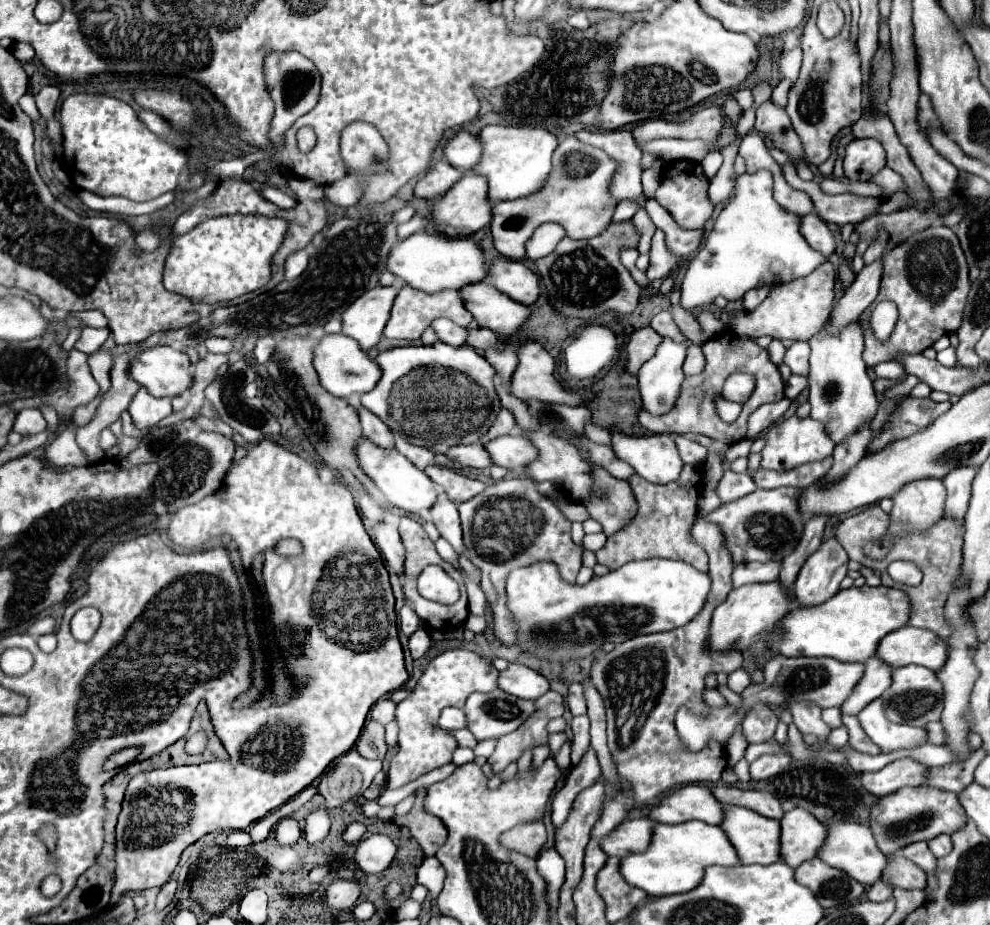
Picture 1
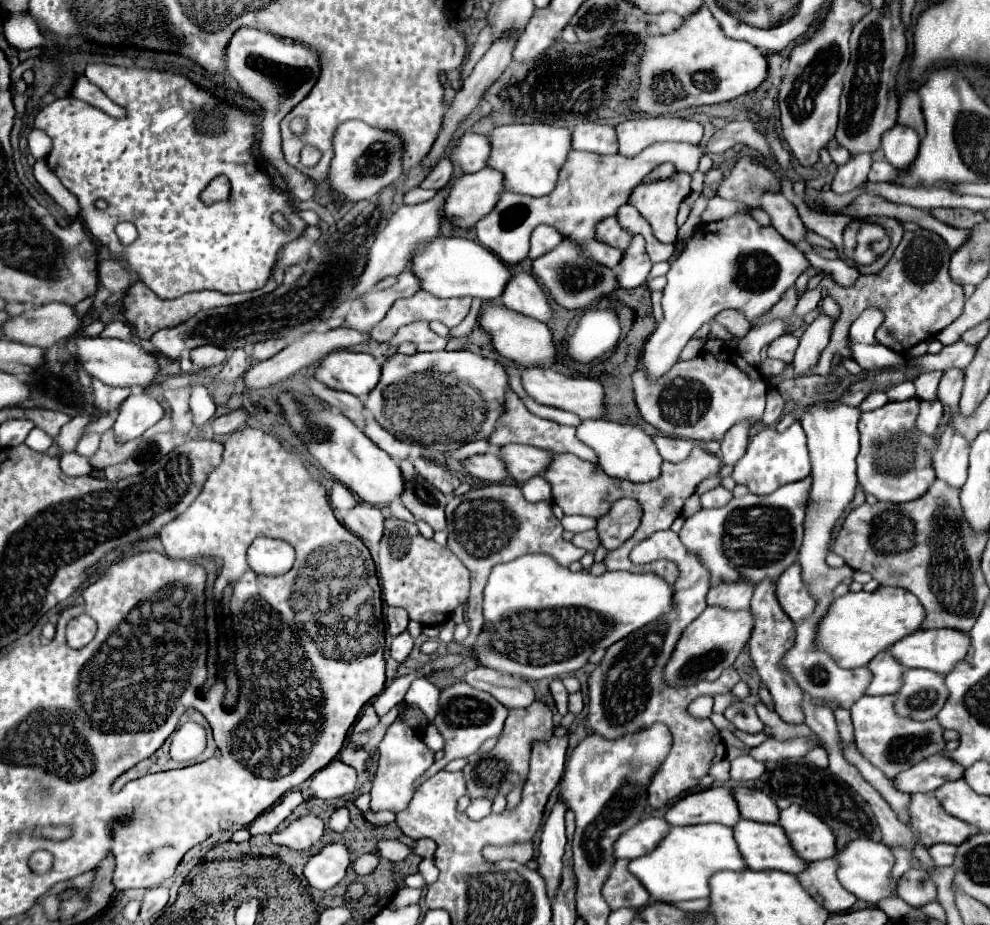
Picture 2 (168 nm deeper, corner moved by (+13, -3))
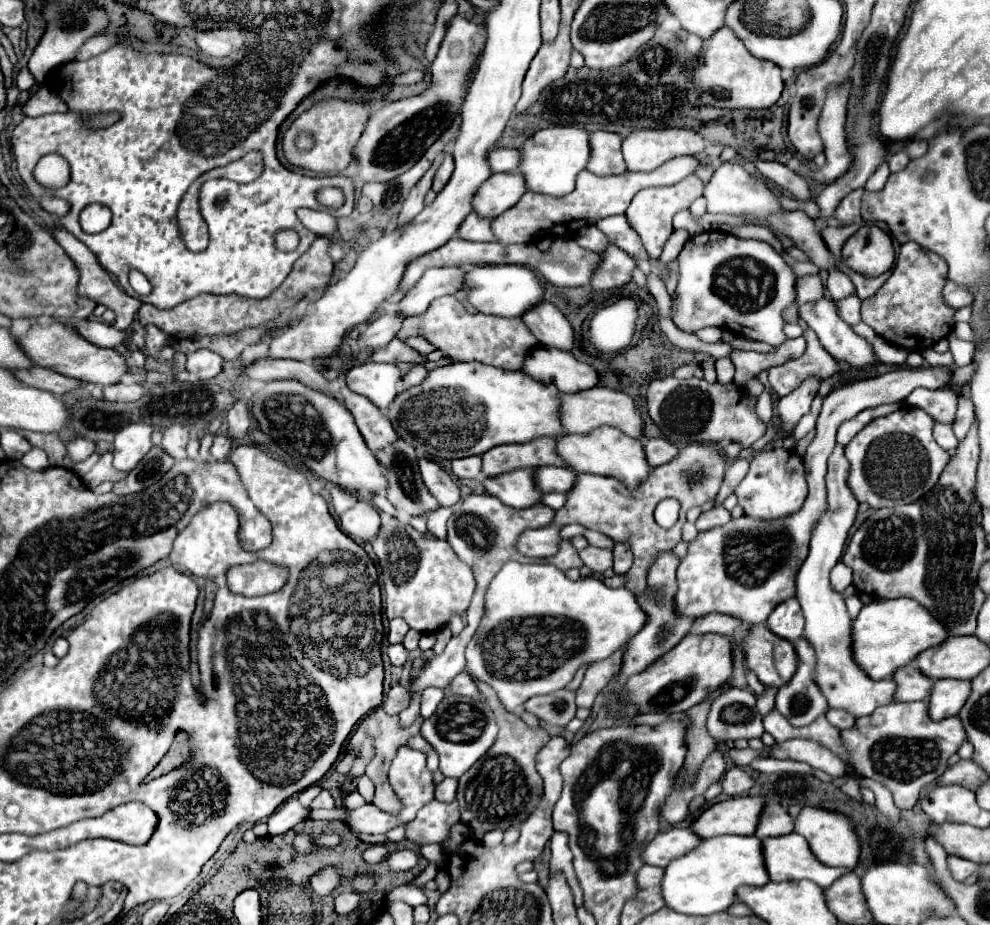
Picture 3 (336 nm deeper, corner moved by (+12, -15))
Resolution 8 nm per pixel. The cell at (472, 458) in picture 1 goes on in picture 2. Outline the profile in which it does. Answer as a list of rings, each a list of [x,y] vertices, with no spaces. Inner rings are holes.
[[[482,454],[462,460],[462,466],[478,480],[484,482],[502,482],[508,478],[508,470],[498,454]]]

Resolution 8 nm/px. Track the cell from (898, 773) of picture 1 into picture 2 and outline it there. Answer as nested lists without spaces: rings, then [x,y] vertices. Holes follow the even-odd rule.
[[[944,754],[930,756],[928,760],[922,760],[920,764],[912,766],[906,772],[900,772],[894,778],[894,784],[898,790],[916,794],[916,792],[934,792],[948,780],[958,780],[964,774],[964,766],[956,764]]]

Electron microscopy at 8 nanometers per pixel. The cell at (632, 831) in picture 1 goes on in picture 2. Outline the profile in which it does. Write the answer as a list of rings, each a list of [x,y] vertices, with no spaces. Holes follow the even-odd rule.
[[[646,818],[616,840],[614,852],[618,858],[628,860],[644,856],[652,852],[652,848],[656,848],[664,836],[668,836],[668,828],[670,824],[664,818]]]

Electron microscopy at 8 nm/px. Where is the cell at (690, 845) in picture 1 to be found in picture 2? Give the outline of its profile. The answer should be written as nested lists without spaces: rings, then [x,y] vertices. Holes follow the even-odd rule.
[[[724,824],[702,826],[674,826],[666,840],[646,856],[630,862],[630,872],[644,884],[644,888],[662,902],[682,902],[710,896],[710,876],[722,870],[744,870],[746,862],[738,850],[732,828]]]

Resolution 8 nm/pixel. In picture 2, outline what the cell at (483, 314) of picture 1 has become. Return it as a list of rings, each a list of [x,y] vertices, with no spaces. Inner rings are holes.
[[[484,302],[482,304],[482,326],[490,332],[492,336],[492,346],[508,360],[516,362],[522,368],[530,368],[530,366],[554,366],[558,362],[558,348],[554,344],[552,332],[548,328],[548,324],[532,320],[524,314],[512,312],[504,306],[500,306],[498,302]]]

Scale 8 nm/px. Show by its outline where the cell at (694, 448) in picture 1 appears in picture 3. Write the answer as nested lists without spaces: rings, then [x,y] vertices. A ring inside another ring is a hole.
[[[665,438],[645,440],[645,456],[651,466],[663,466],[663,464],[671,462],[677,454],[679,454],[679,448]]]

